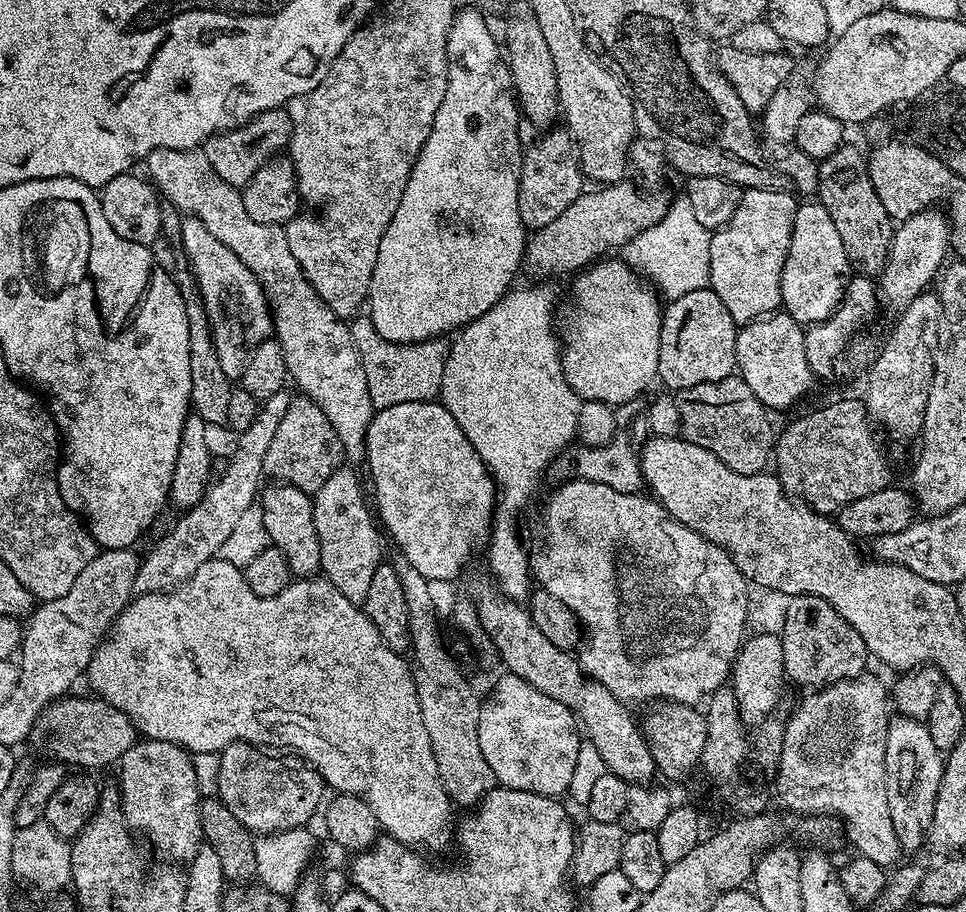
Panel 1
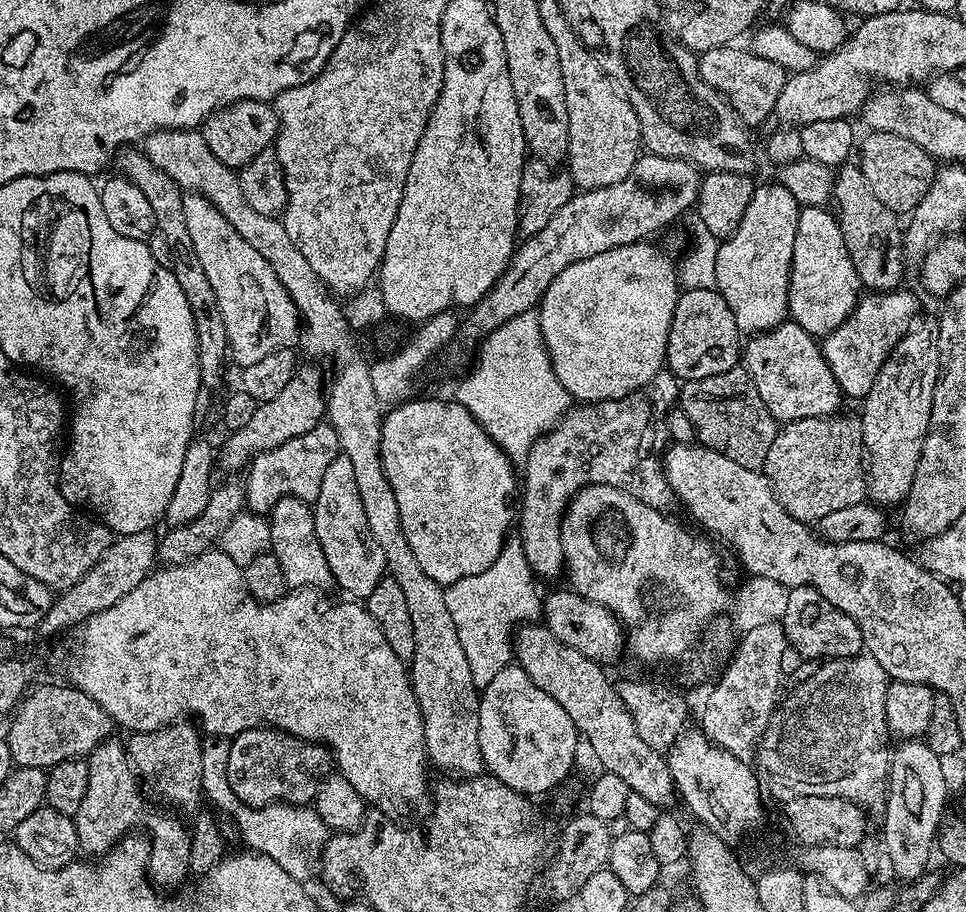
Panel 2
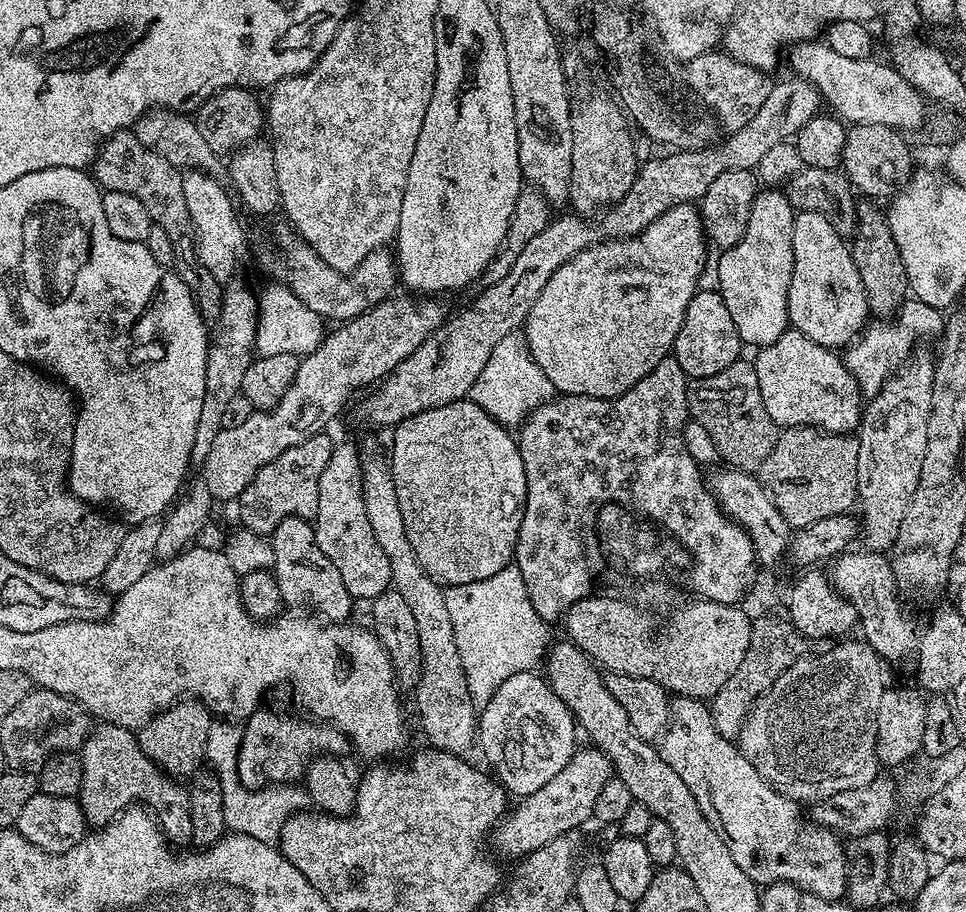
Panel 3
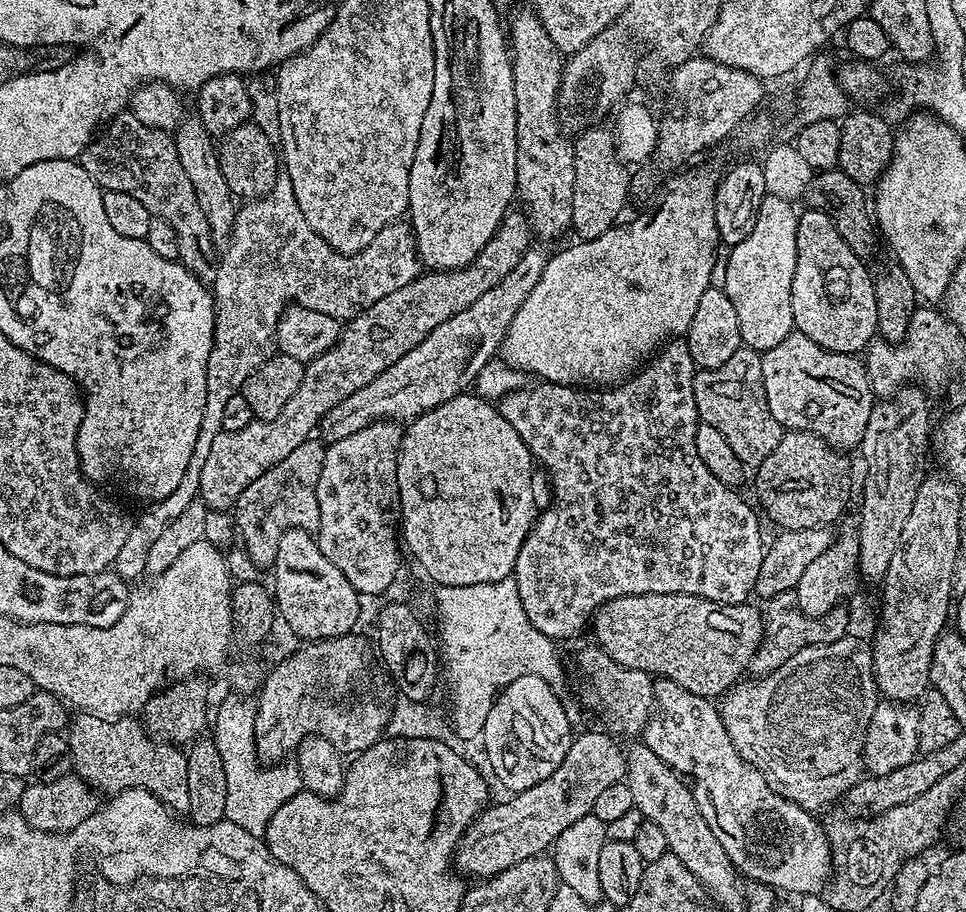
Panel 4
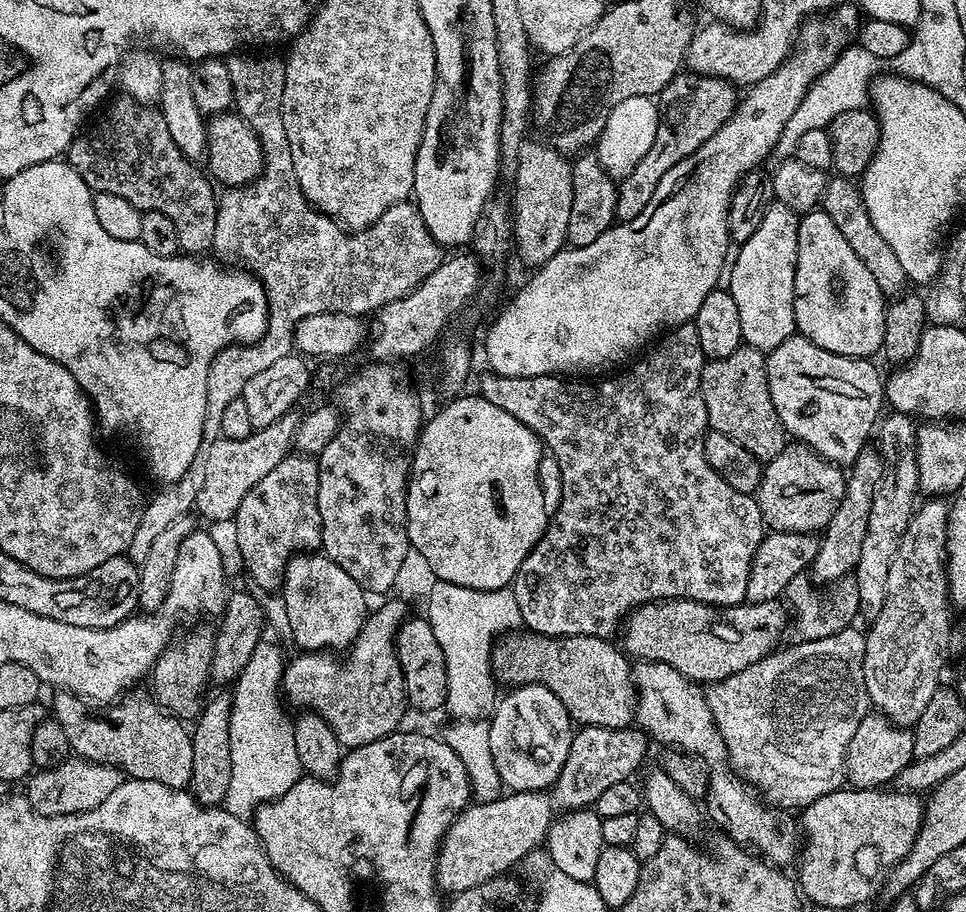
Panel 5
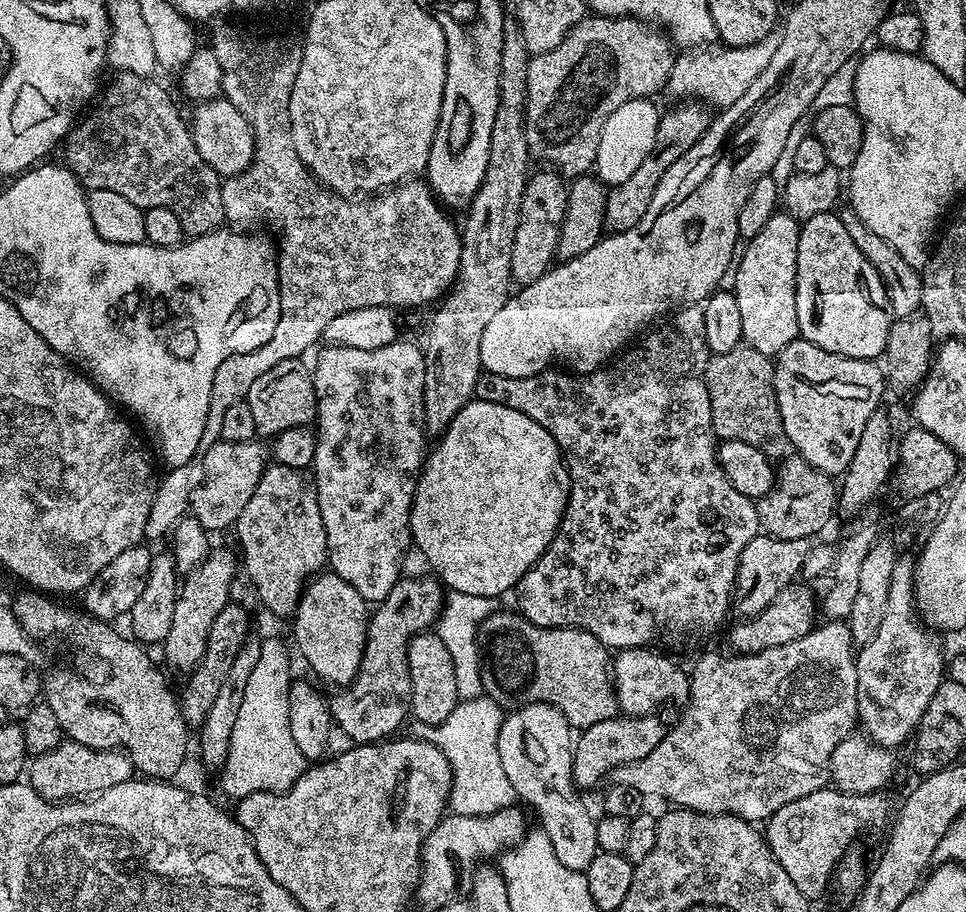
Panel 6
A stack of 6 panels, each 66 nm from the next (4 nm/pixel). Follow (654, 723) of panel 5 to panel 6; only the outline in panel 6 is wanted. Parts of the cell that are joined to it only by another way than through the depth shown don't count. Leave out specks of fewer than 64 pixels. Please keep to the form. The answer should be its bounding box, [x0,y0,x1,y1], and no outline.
[610,646,690,716]

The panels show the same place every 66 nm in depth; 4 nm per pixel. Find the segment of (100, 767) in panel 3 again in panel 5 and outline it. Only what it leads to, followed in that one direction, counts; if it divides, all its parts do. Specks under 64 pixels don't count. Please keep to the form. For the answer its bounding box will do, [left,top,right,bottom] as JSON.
[50,690,194,790]

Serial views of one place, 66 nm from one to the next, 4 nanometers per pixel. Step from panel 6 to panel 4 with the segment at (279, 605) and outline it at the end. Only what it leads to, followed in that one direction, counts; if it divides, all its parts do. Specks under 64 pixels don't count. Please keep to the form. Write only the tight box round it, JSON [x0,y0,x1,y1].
[234,438,325,570]

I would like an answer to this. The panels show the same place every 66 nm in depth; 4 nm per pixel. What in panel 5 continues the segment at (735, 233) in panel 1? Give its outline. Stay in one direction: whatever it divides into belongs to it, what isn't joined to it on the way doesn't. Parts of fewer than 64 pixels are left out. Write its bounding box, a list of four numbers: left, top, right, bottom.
[726,203,800,353]

